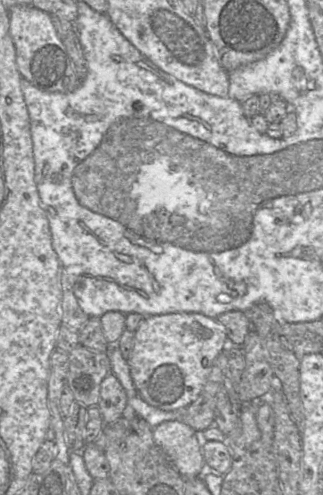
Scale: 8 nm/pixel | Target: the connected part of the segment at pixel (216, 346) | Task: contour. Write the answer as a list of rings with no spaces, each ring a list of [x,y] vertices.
[[[170,313],[143,317],[134,332],[128,361],[134,385],[150,405],[173,411],[191,404],[203,391],[214,360],[229,345],[217,319],[200,313]]]

